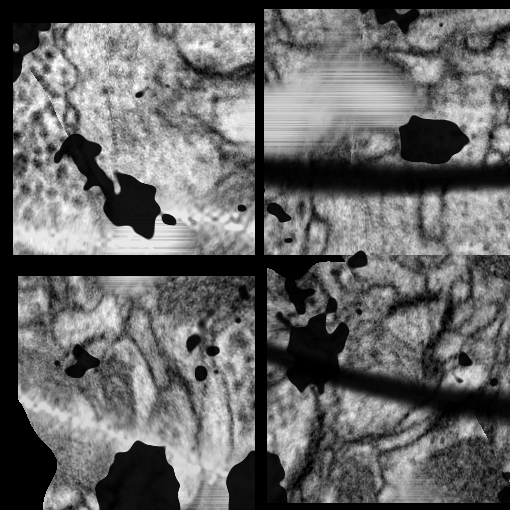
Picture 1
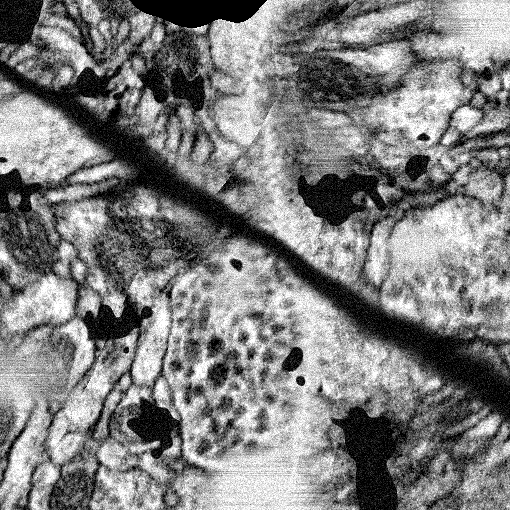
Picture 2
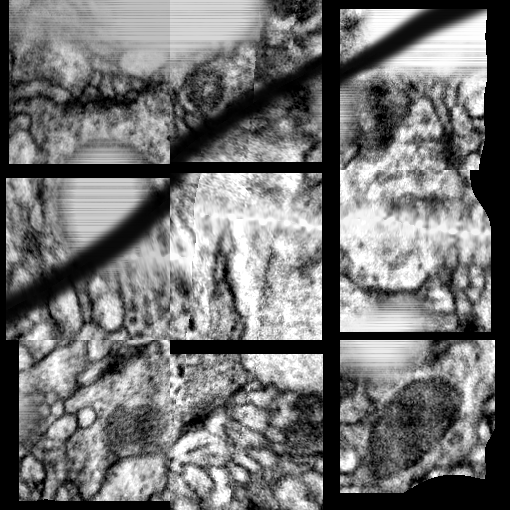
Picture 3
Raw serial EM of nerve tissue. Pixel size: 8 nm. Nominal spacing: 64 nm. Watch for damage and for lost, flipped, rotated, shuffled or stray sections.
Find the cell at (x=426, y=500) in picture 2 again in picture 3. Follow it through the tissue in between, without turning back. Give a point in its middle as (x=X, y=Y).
(x=294, y=499)

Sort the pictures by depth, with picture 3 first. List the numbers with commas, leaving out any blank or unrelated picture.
3, 1, 2

